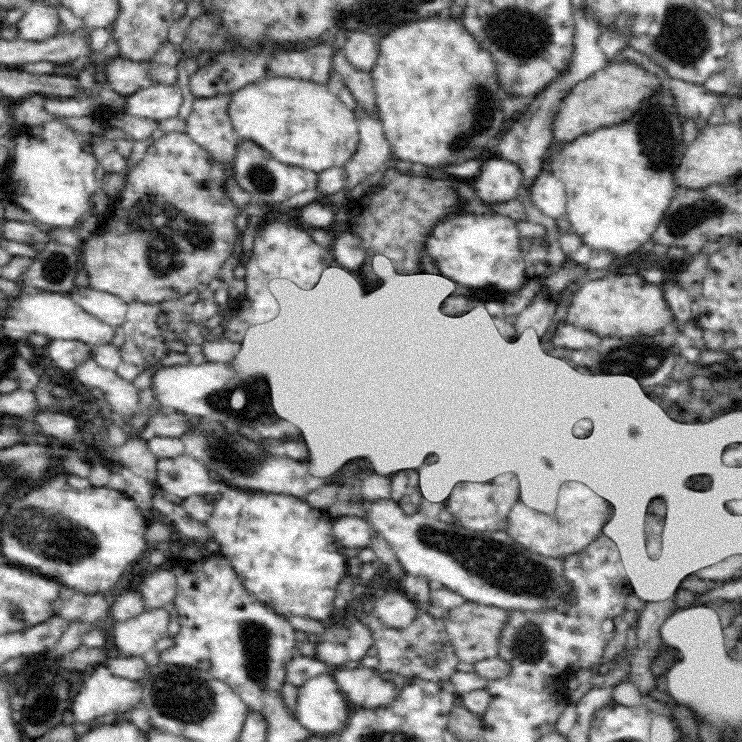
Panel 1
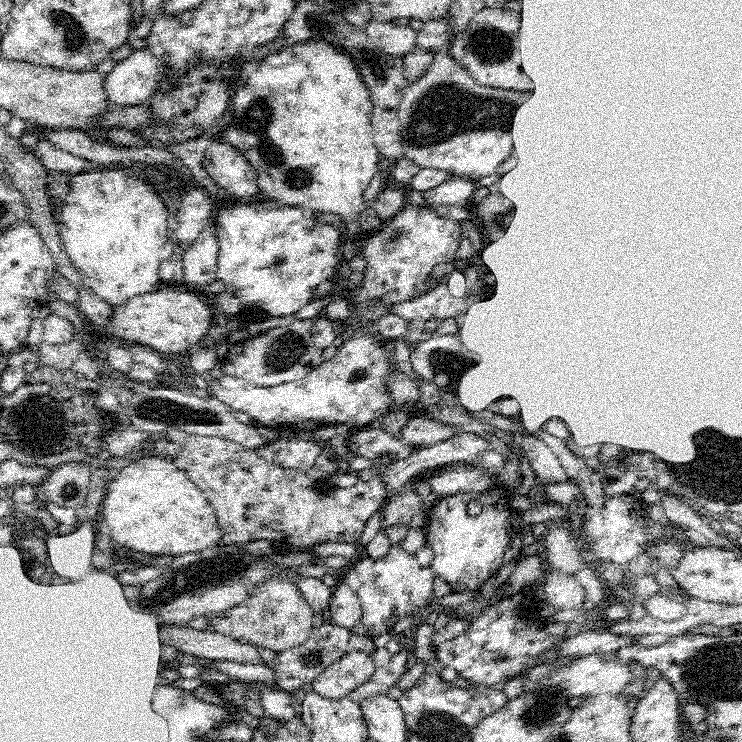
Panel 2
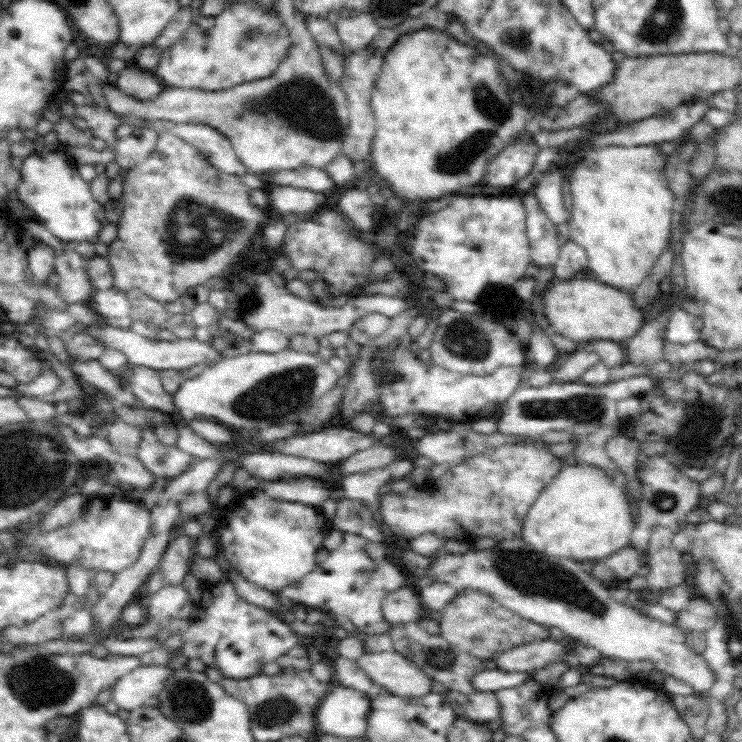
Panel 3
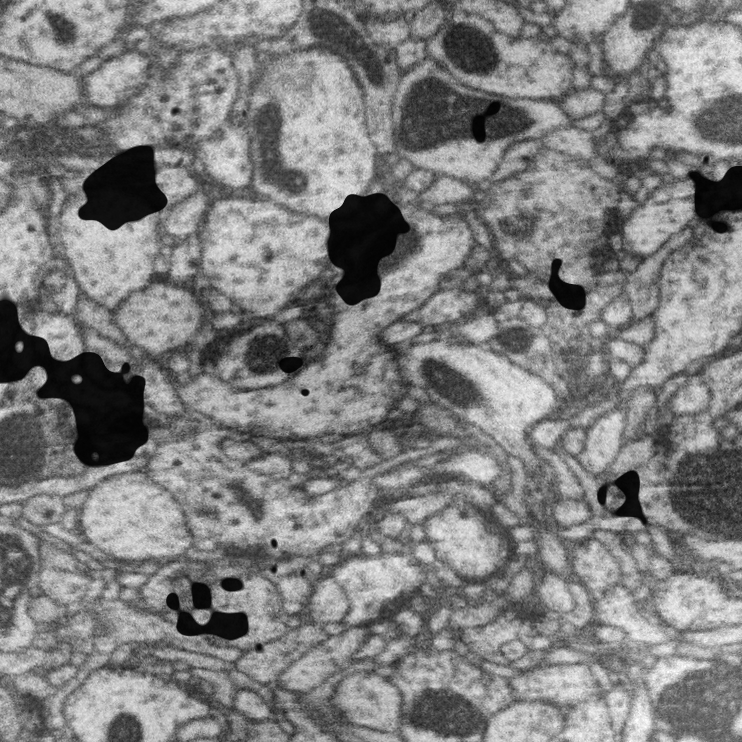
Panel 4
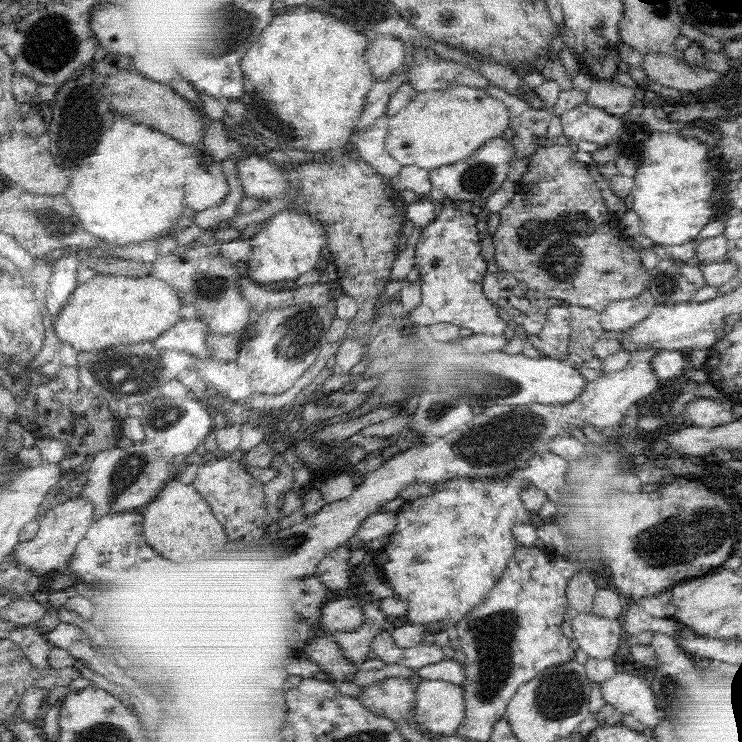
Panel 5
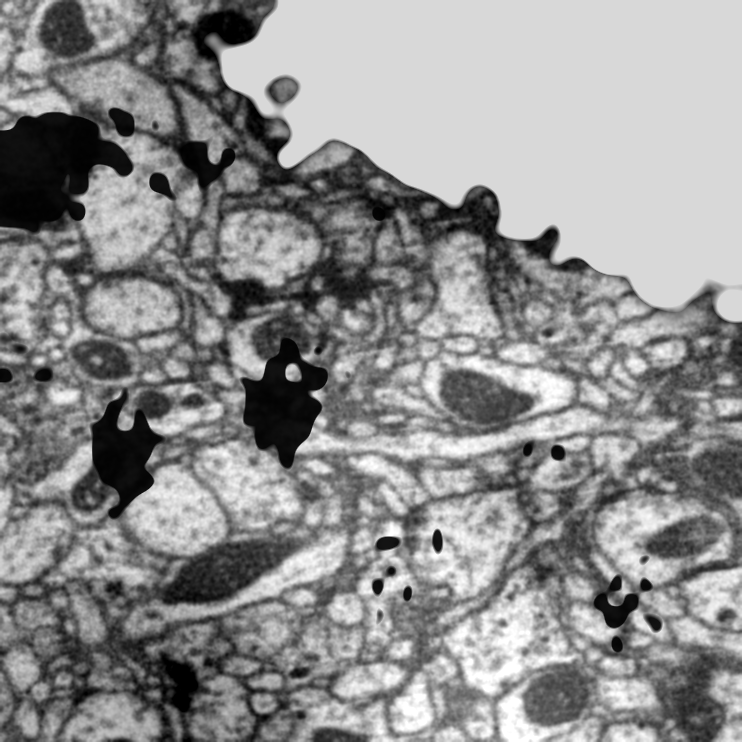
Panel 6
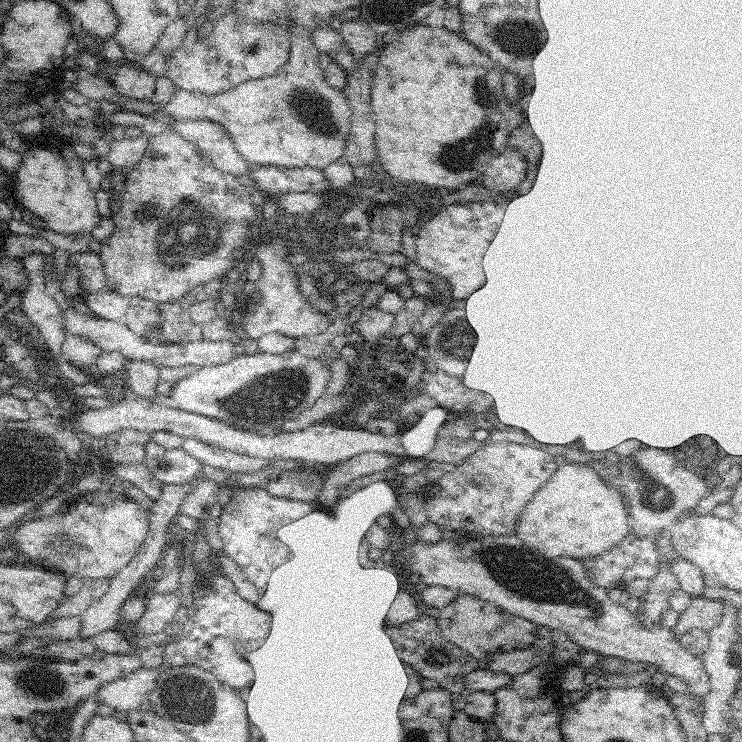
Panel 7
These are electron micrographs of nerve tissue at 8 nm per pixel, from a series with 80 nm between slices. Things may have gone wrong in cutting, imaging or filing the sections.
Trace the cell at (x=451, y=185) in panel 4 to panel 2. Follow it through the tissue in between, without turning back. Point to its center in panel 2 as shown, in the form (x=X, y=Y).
(x=456, y=190)

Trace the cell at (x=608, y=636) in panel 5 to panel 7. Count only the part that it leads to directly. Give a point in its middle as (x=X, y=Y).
(x=160, y=607)

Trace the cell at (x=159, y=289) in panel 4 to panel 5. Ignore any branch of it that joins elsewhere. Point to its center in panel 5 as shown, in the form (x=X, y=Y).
(x=114, y=309)

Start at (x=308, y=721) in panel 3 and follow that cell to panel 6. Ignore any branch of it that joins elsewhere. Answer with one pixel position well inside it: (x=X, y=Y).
(x=475, y=713)

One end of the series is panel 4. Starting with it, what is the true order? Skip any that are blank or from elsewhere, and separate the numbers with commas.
4, 2, 3, 7, 6, 1, 5

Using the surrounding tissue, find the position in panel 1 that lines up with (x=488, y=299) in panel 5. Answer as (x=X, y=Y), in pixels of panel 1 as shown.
(x=235, y=306)

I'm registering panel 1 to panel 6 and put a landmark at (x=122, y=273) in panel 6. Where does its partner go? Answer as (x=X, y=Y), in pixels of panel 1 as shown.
(x=619, y=273)

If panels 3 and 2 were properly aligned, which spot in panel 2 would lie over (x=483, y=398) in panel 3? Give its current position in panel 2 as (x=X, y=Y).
(x=266, y=407)

